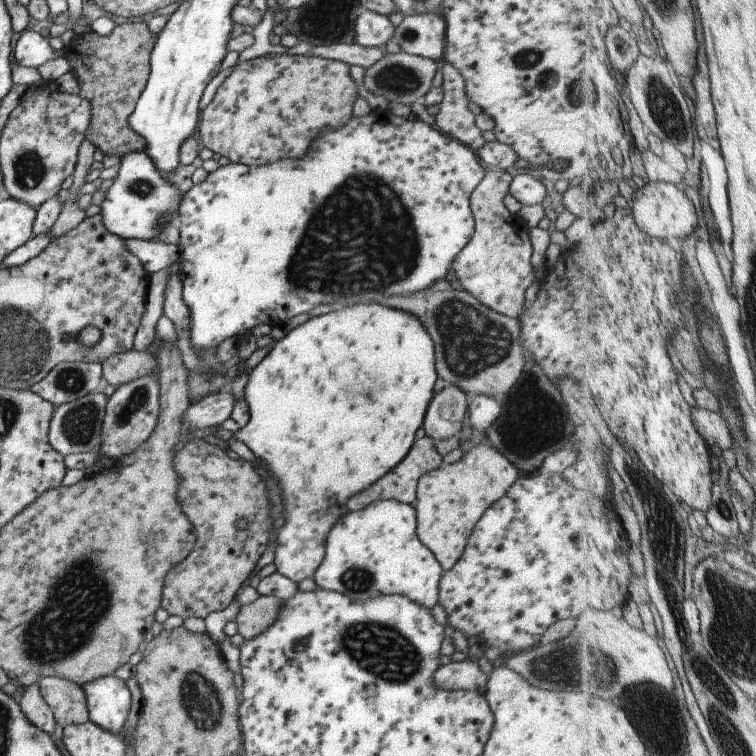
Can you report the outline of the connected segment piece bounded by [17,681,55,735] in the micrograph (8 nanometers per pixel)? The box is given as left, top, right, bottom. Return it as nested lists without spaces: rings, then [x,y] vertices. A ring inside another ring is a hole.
[[[38,681],[29,684],[29,686],[23,687],[23,692],[19,699],[17,700],[21,712],[25,714],[25,718],[35,724],[37,728],[45,730],[45,734],[51,735],[53,730],[55,730],[55,718],[49,710],[49,706],[41,700],[39,696],[39,684]]]

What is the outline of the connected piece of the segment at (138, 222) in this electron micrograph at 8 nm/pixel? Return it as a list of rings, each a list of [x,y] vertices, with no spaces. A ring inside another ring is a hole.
[[[143,151],[125,154],[120,157],[117,175],[105,192],[103,201],[99,204],[101,224],[111,234],[119,238],[137,238],[137,240],[155,240],[161,232],[163,224],[169,220],[175,221],[176,211],[181,194],[165,176],[161,176],[153,168],[153,163]]]

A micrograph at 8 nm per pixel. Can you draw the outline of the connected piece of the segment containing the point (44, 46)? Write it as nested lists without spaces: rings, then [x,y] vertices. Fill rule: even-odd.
[[[23,30],[15,40],[13,60],[19,66],[37,67],[47,60],[63,56],[63,48],[58,51],[49,46],[42,33]]]

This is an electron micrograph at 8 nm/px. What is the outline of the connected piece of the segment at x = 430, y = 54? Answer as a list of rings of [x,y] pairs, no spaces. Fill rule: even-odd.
[[[439,11],[407,14],[394,28],[392,40],[403,52],[438,61],[443,54],[444,32],[445,20]]]

